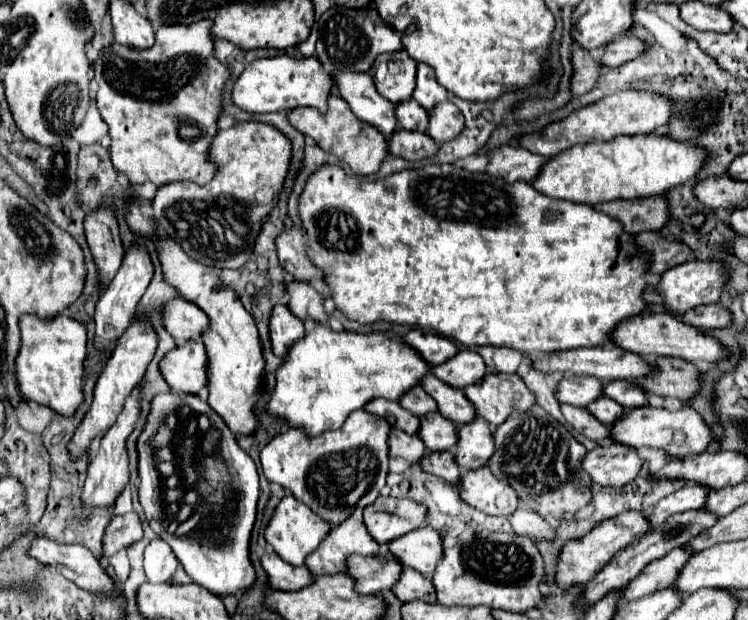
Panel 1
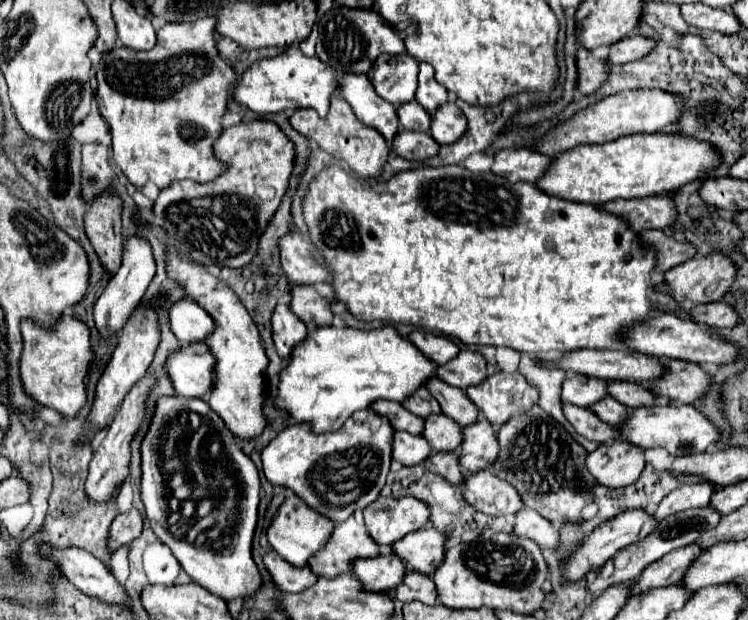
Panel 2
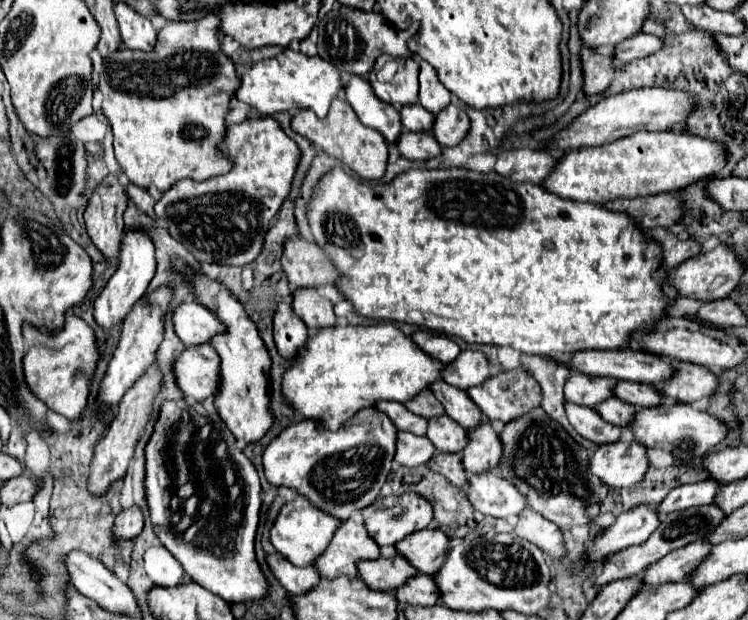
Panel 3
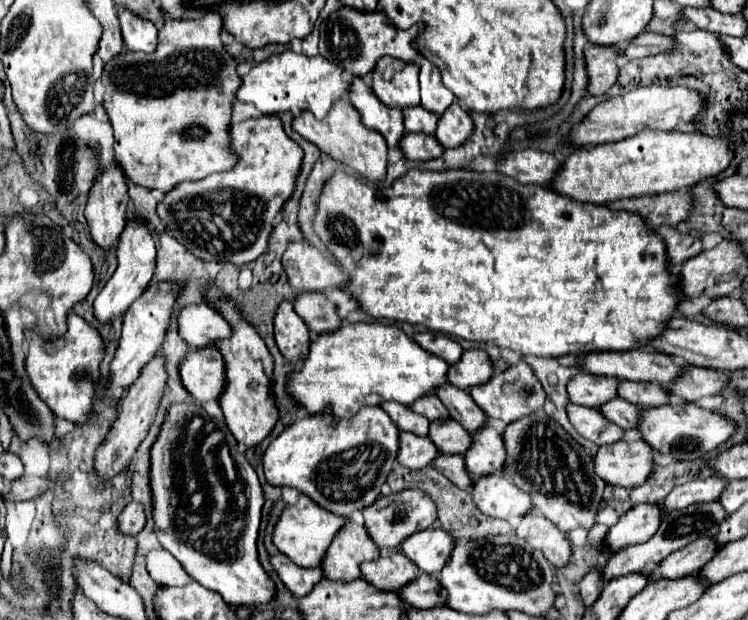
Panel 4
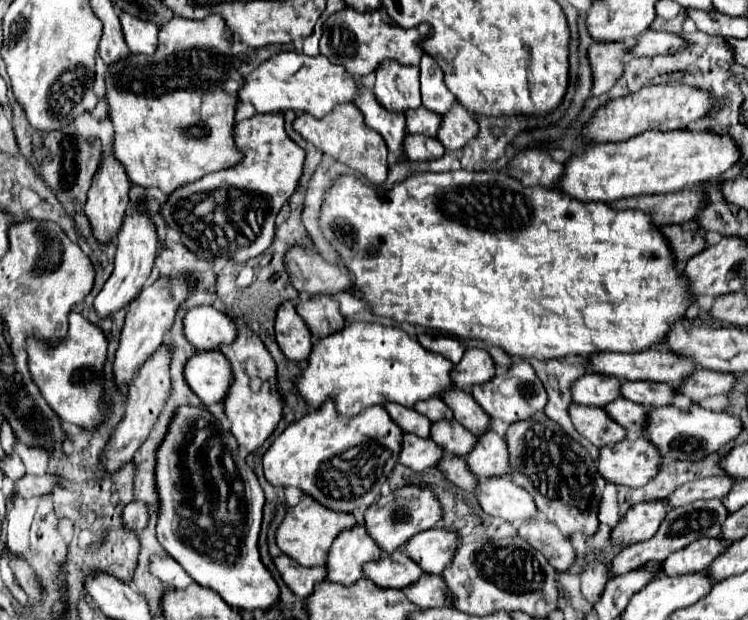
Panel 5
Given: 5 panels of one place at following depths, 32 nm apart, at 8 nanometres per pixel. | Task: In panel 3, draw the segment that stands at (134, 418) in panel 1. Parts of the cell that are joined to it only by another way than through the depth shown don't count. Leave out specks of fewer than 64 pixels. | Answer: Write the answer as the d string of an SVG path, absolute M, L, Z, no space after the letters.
M154 362L148 366L148 370L134 382L134 386L124 394L120 406L118 406L118 414L112 420L108 432L104 434L104 440L100 440L100 444L96 446L94 452L94 460L92 460L92 472L90 472L90 480L88 480L88 488L94 494L104 494L110 486L110 482L114 482L116 478L122 478L128 470L130 458L134 456L134 446L138 444L138 440L144 434L146 424L152 418L152 406L154 406L154 398L160 392L164 382L162 370L160 366Z

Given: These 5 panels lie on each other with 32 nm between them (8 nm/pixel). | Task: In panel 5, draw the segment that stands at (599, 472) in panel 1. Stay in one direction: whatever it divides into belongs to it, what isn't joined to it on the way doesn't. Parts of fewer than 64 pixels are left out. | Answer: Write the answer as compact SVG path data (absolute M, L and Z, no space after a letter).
M646 436L600 448L598 472L614 484L646 486L660 474L660 466L660 450Z

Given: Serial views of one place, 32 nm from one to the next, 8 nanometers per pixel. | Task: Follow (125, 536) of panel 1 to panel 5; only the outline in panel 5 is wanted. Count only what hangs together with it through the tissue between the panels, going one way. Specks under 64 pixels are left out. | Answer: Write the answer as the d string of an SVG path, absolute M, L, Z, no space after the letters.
M134 500L124 508L124 522L134 532L142 532L148 526L148 518L150 518L150 510L148 504L142 500Z

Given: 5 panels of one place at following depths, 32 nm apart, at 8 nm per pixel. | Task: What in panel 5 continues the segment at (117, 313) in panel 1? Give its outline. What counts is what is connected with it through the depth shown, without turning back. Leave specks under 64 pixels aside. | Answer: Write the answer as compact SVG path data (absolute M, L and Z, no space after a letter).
M144 202L134 204L132 210L124 214L122 226L120 226L116 238L118 238L118 250L114 256L114 272L106 280L104 288L100 290L100 294L94 300L94 308L100 318L106 318L112 312L128 306L130 300L136 298L138 292L142 290L142 286L148 280L150 270L154 266L154 258L158 254L158 234L156 234L156 224L152 222Z

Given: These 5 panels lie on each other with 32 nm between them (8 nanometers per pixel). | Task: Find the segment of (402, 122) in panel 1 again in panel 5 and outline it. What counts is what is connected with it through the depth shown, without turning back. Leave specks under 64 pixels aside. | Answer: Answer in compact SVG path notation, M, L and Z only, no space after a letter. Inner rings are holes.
M424 106L418 110L410 110L410 114L406 114L406 128L410 134L436 136L440 124L442 124L442 116L426 110ZM418 128L432 128L432 130L418 130Z

